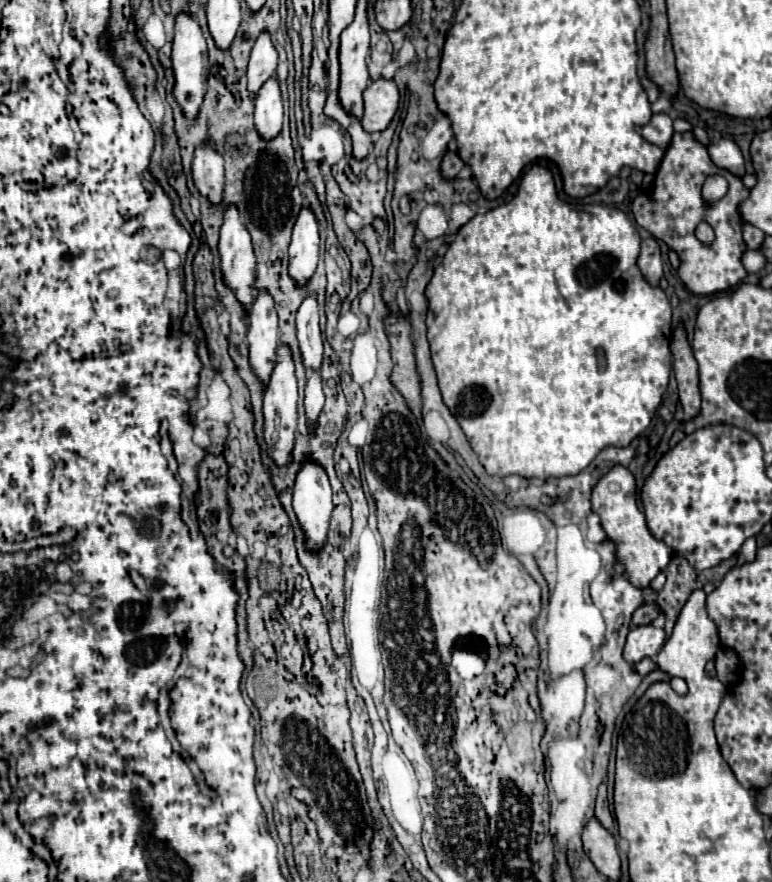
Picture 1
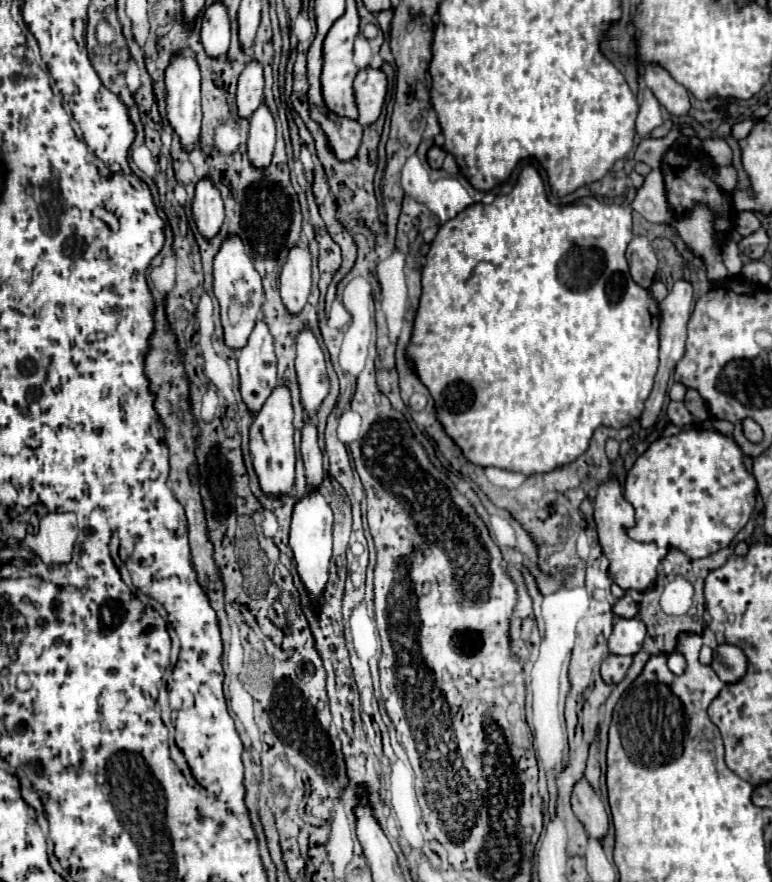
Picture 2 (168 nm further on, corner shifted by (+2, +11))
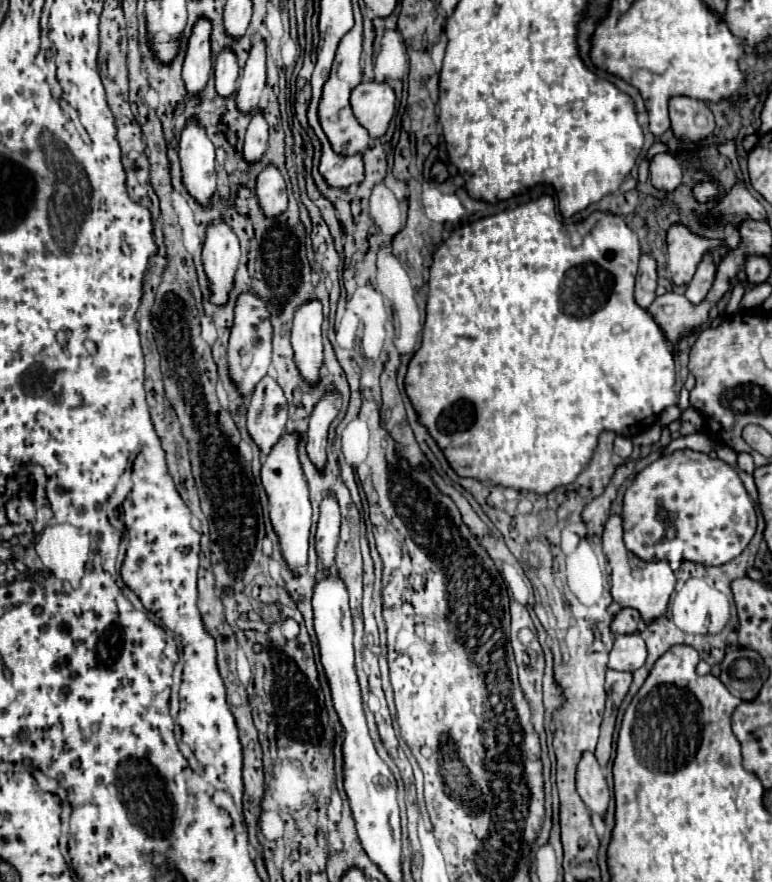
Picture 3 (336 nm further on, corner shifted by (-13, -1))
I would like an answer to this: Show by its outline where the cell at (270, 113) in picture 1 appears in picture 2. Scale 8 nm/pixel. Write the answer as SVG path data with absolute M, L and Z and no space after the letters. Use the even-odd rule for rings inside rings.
M262 101L256 113L250 117L250 135L248 135L248 157L256 169L264 169L274 151L276 143L276 123L268 109L268 105Z

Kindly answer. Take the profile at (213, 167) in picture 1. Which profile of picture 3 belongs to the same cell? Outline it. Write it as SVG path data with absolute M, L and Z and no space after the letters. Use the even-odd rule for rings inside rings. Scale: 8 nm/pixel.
M223 221L209 225L203 245L203 269L209 279L209 301L225 305L233 287L233 277L239 265L239 239Z

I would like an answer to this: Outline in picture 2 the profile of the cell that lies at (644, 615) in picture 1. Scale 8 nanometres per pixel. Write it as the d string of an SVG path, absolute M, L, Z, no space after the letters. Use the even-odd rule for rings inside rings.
M624 595L622 599L616 601L616 605L614 605L612 611L614 611L614 615L618 615L618 617L630 619L630 617L636 617L636 615L638 615L640 607L638 607L638 603L636 603L630 595Z

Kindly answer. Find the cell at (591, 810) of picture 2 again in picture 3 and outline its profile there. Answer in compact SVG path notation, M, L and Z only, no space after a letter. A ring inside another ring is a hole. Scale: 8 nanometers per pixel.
M583 753L577 765L577 791L587 805L589 813L603 815L609 805L609 789L603 777L603 771L593 753Z

